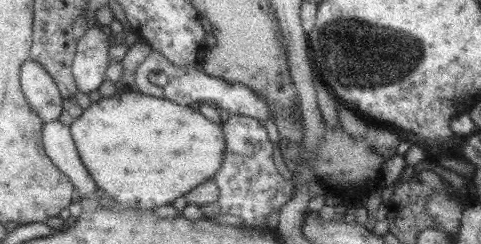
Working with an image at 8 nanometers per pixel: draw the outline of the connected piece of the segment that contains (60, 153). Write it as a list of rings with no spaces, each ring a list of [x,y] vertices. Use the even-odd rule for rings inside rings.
[[[59,119],[43,123],[41,142],[44,153],[74,186],[76,199],[96,190],[93,179],[90,179],[90,174],[80,163],[80,156],[76,153],[68,126],[60,122]]]

